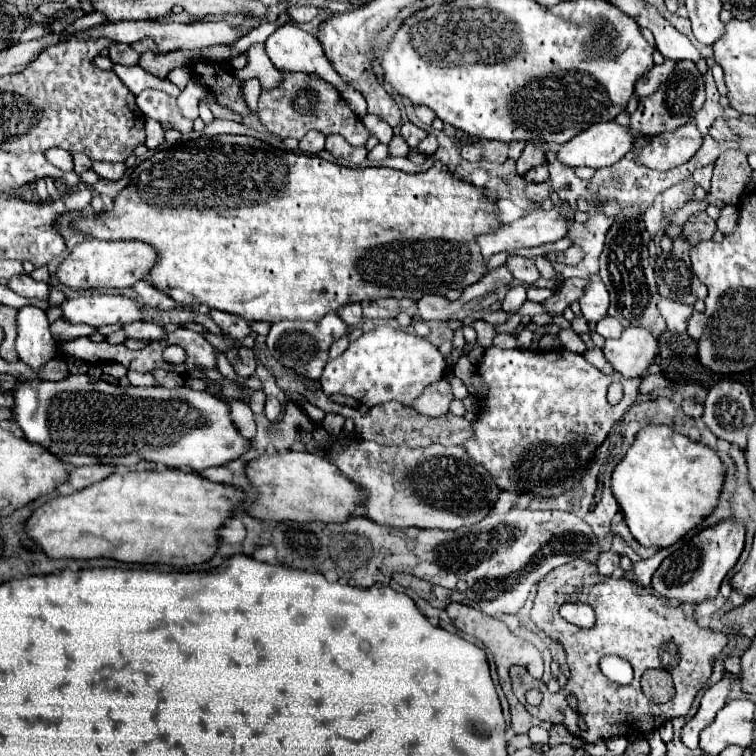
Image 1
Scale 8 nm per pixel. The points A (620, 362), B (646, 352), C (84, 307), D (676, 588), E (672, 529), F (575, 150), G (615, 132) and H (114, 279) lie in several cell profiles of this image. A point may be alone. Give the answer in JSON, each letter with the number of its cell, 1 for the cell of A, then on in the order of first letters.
{"A":1,"B":1,"C":2,"D":3,"E":4,"F":5,"G":5,"H":6}

